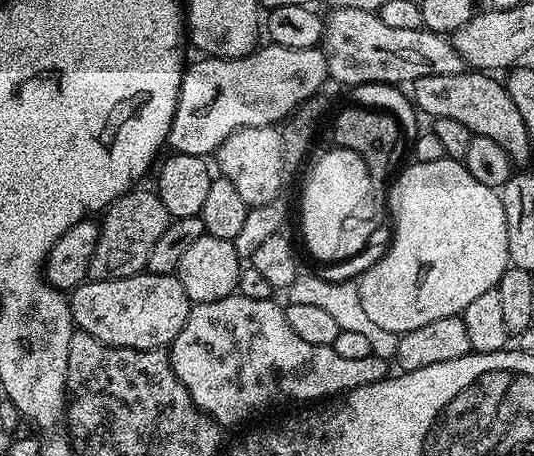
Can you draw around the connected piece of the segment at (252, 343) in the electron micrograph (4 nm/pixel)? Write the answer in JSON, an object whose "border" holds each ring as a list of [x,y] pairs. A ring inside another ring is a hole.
{"border":[[[232,294],[217,302],[191,305],[185,326],[181,326],[177,338],[169,345],[169,359],[175,377],[191,395],[191,403],[204,416],[210,416],[224,429],[235,428],[270,408],[339,398],[354,388],[388,379],[388,361],[384,357],[373,354],[369,358],[341,358],[331,346],[309,346],[309,342],[297,338],[287,321],[284,305],[275,303],[274,299],[258,300]]]}

